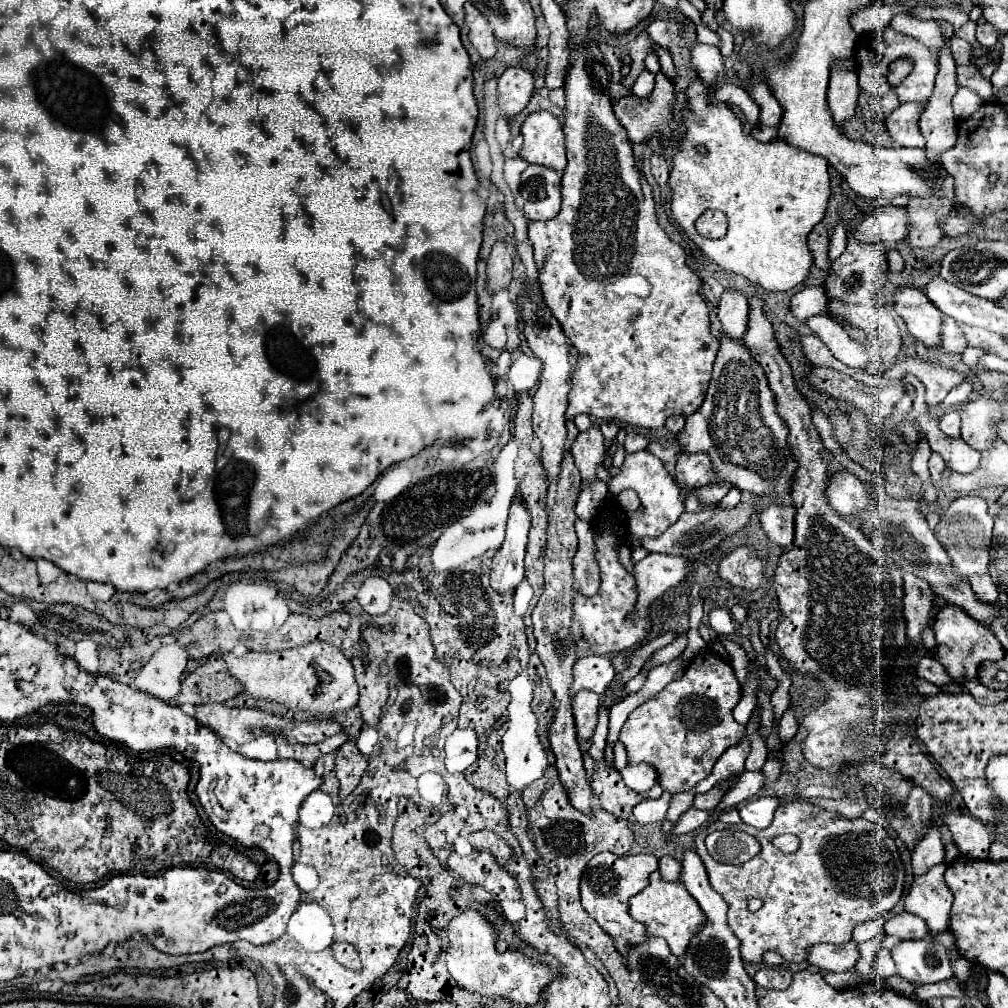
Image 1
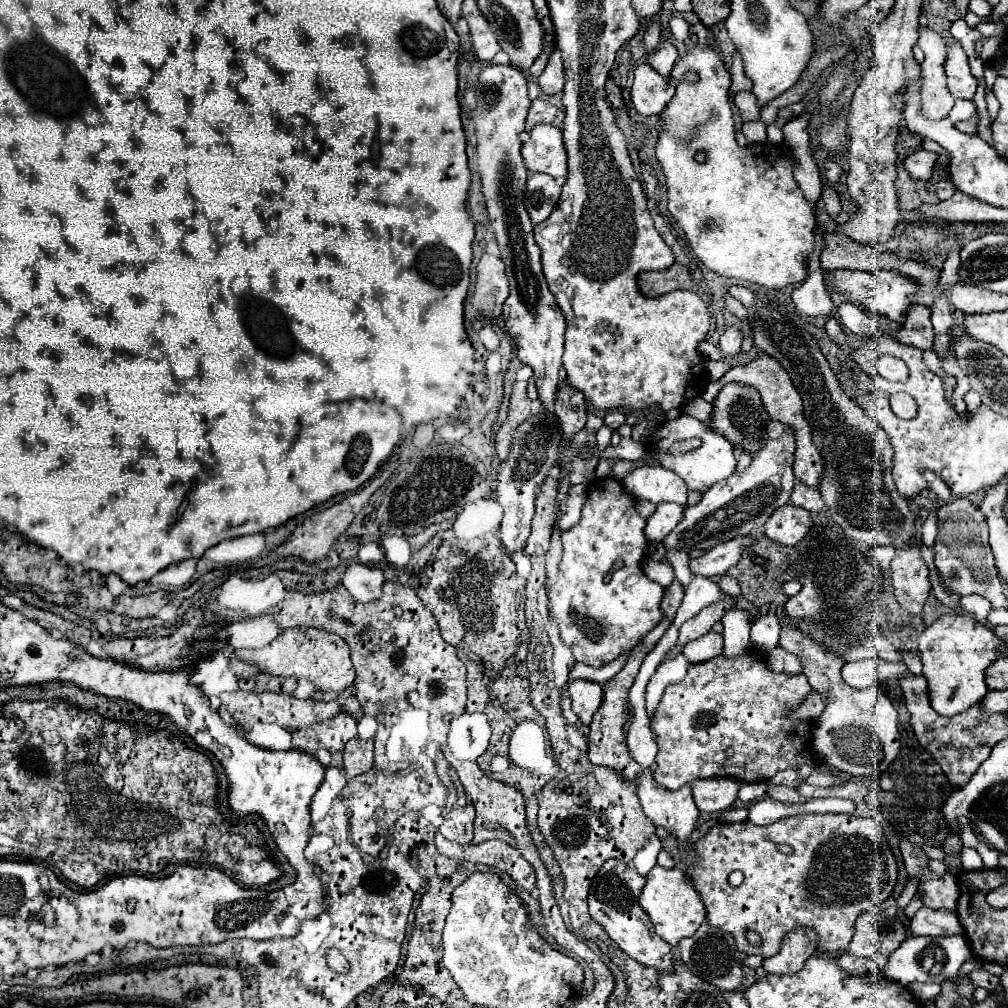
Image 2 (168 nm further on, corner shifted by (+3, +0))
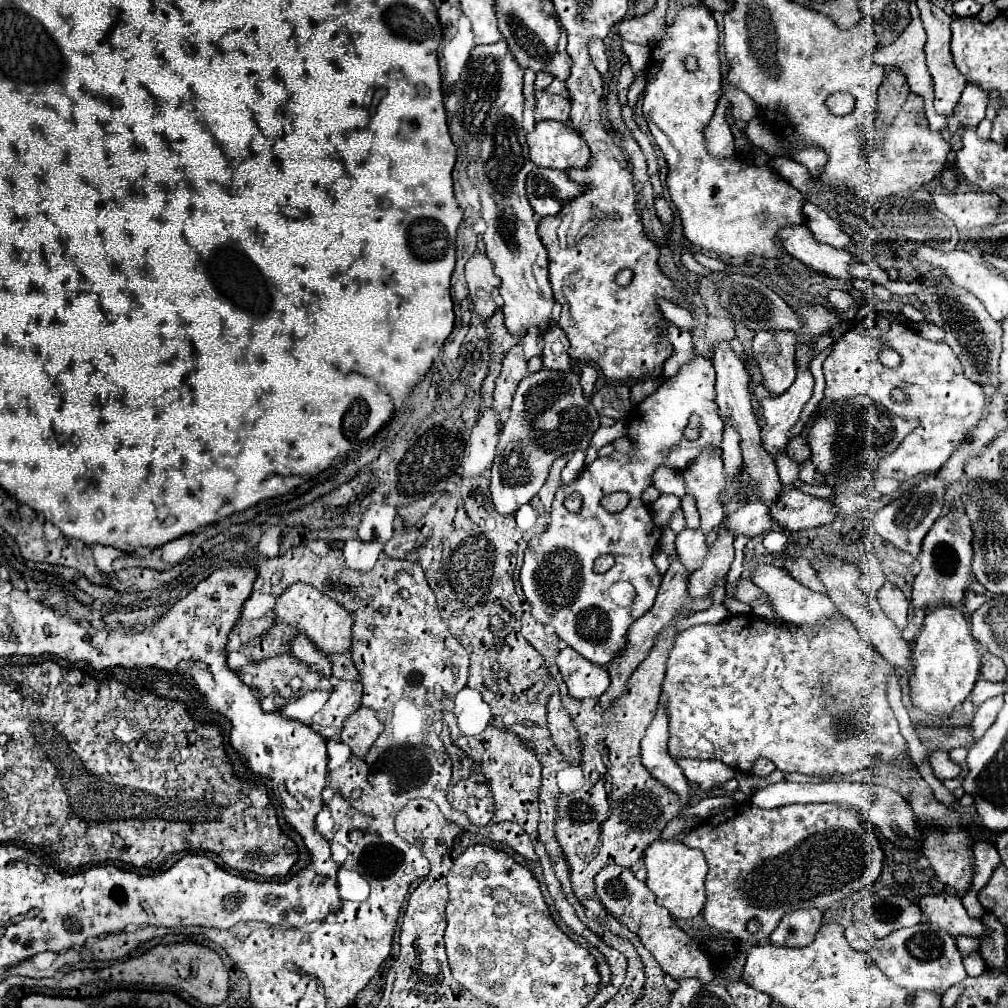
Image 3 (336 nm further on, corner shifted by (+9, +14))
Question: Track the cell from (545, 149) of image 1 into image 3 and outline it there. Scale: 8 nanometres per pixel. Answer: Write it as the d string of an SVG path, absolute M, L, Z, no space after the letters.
M536 122L534 130L526 136L526 144L530 160L542 168L582 168L590 158L586 142L562 122Z

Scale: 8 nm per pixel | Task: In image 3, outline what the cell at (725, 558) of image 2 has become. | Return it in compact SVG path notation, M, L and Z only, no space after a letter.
M760 500L748 502L746 506L728 514L724 520L724 528L732 536L746 536L746 538L764 534L770 530L770 526L772 526L772 522L770 522L768 504L764 504Z

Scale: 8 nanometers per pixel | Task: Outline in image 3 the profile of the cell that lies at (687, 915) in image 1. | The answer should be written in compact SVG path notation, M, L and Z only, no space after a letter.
M656 840L644 852L646 864L646 886L656 896L656 904L664 906L672 920L688 920L698 916L706 902L704 876L708 872L708 864L700 850L688 848L678 840Z

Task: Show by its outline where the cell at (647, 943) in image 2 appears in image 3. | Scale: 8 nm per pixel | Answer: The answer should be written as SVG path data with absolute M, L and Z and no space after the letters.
M618 864L604 866L596 874L594 884L596 884L596 896L604 904L606 912L612 914L622 926L626 926L632 934L640 938L644 948L650 950L650 954L656 958L656 962L666 974L674 976L674 980L678 978L700 978L702 982L714 980L710 960L694 946L694 942L690 942L690 936L676 926L670 914L666 914L662 906L654 904L654 894L650 894L646 884L640 882L632 870Z

